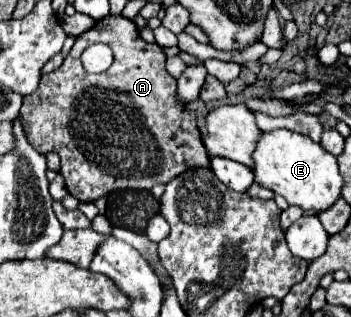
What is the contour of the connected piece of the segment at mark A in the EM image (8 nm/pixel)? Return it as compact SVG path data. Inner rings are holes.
M106 16L102 20L98 20L90 30L86 30L84 34L80 34L70 50L70 54L64 58L64 64L60 68L56 68L54 72L50 74L44 74L40 78L40 86L34 94L26 96L24 98L24 104L22 104L22 110L20 110L20 116L24 118L24 128L28 130L28 140L32 142L32 146L40 152L40 154L48 154L48 152L56 152L60 156L60 174L64 176L64 182L66 182L66 190L78 198L80 202L94 202L98 200L100 196L112 192L112 190L150 190L154 184L166 184L170 182L172 178L176 178L178 174L182 174L184 170L190 170L190 168L204 168L204 166L210 166L210 158L206 154L206 148L202 144L202 138L200 138L200 132L198 132L198 126L196 126L196 114L194 112L188 112L184 106L180 106L176 102L176 80L166 72L164 68L164 62L166 62L166 56L162 52L162 48L158 44L148 44L140 38L138 34L138 28L134 22L130 22L128 18L124 16ZM96 42L102 42L106 46L112 48L114 52L114 62L112 66L102 72L102 74L88 74L84 68L82 68L82 62L80 62L80 54L84 52L84 48L88 48L90 44L96 44Z

